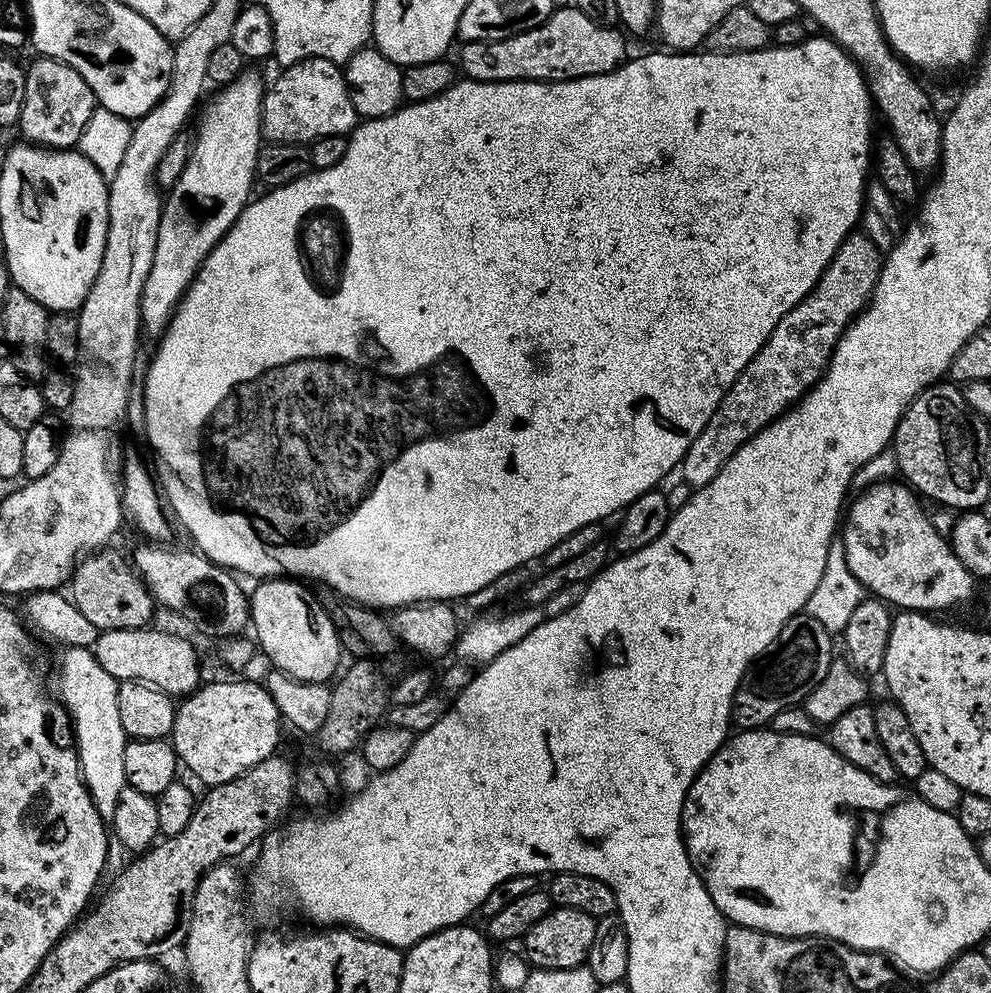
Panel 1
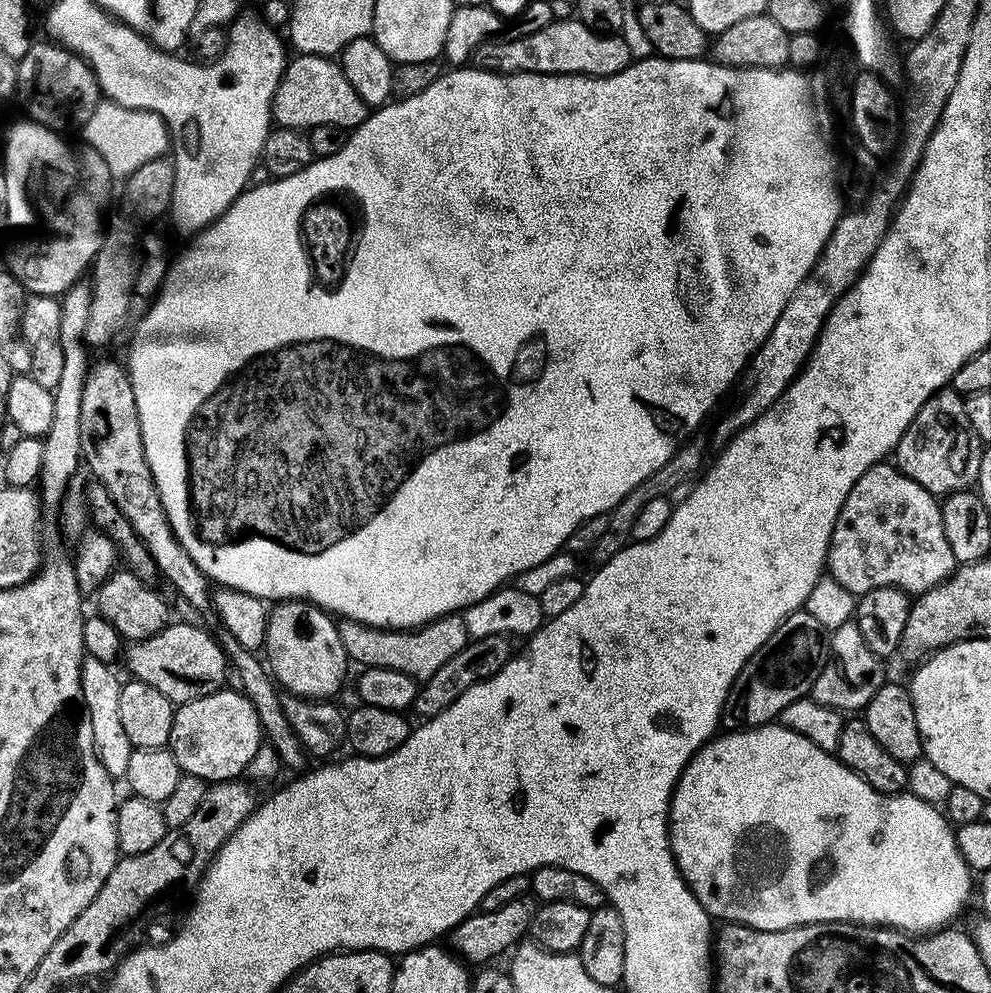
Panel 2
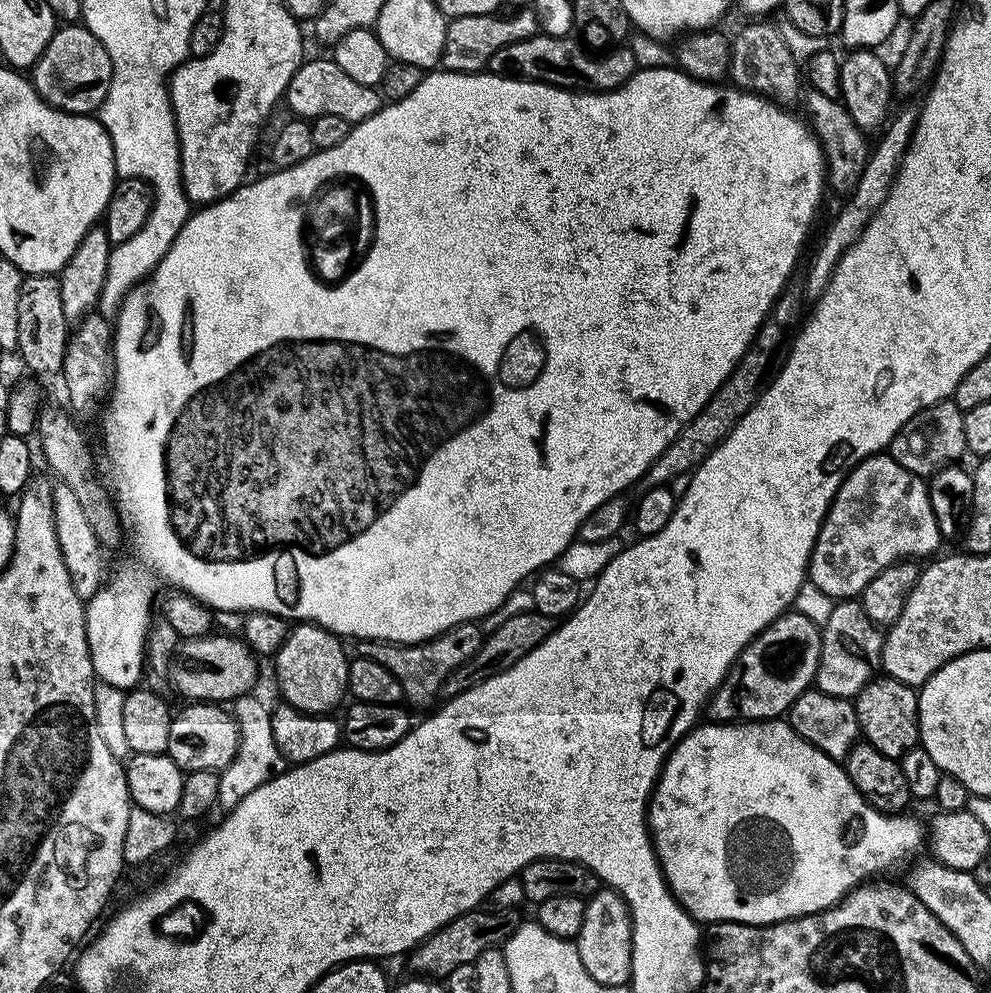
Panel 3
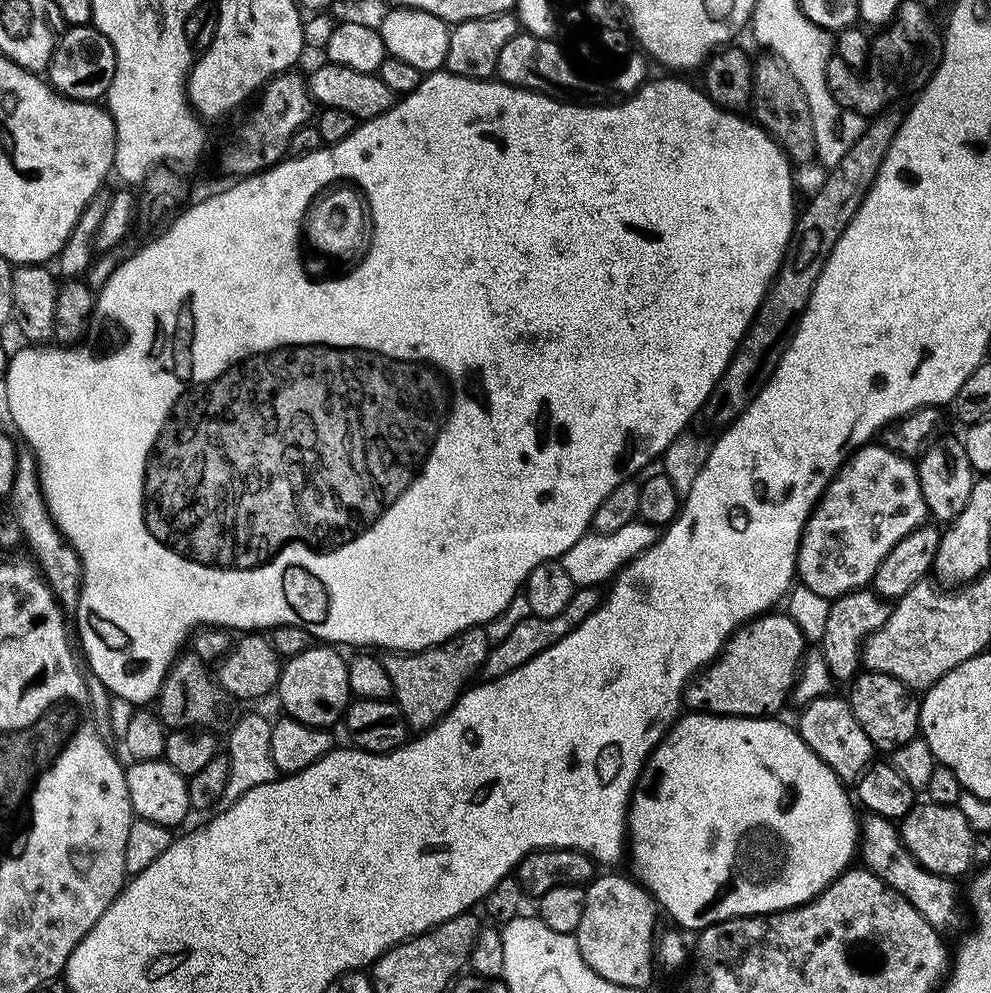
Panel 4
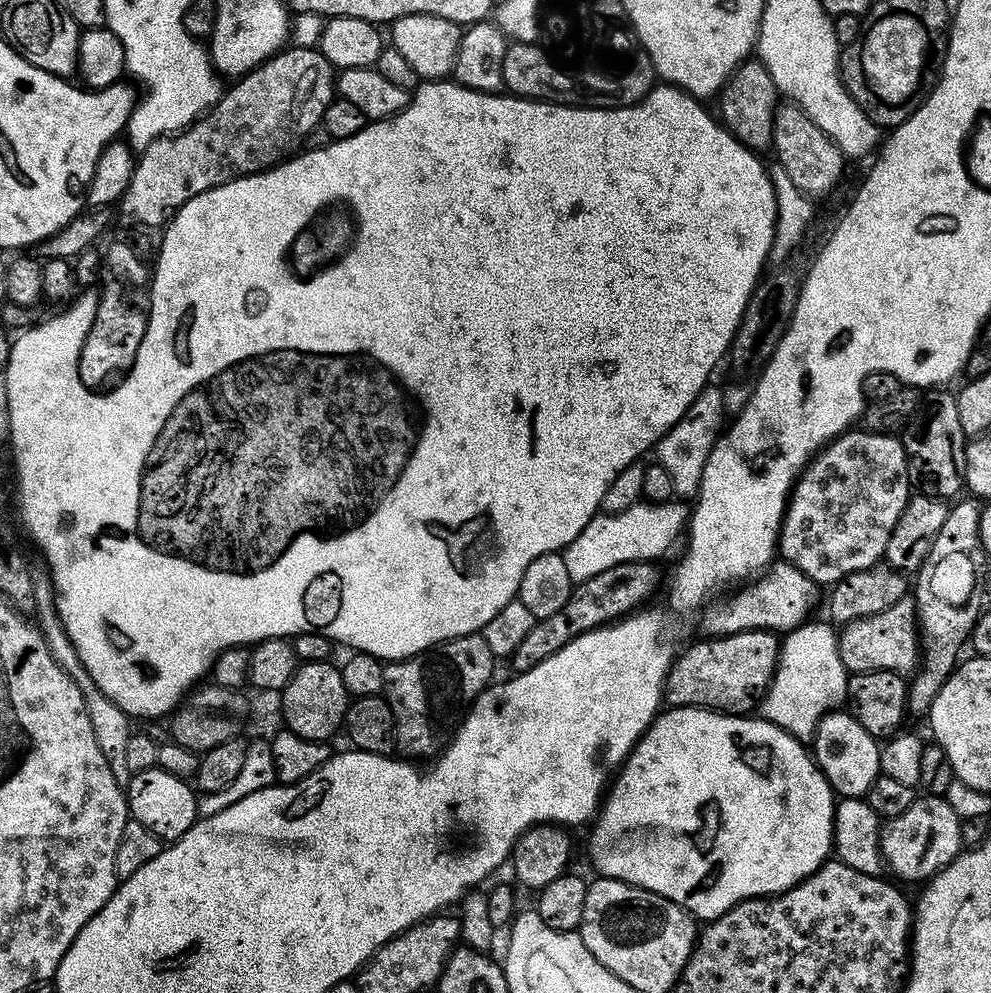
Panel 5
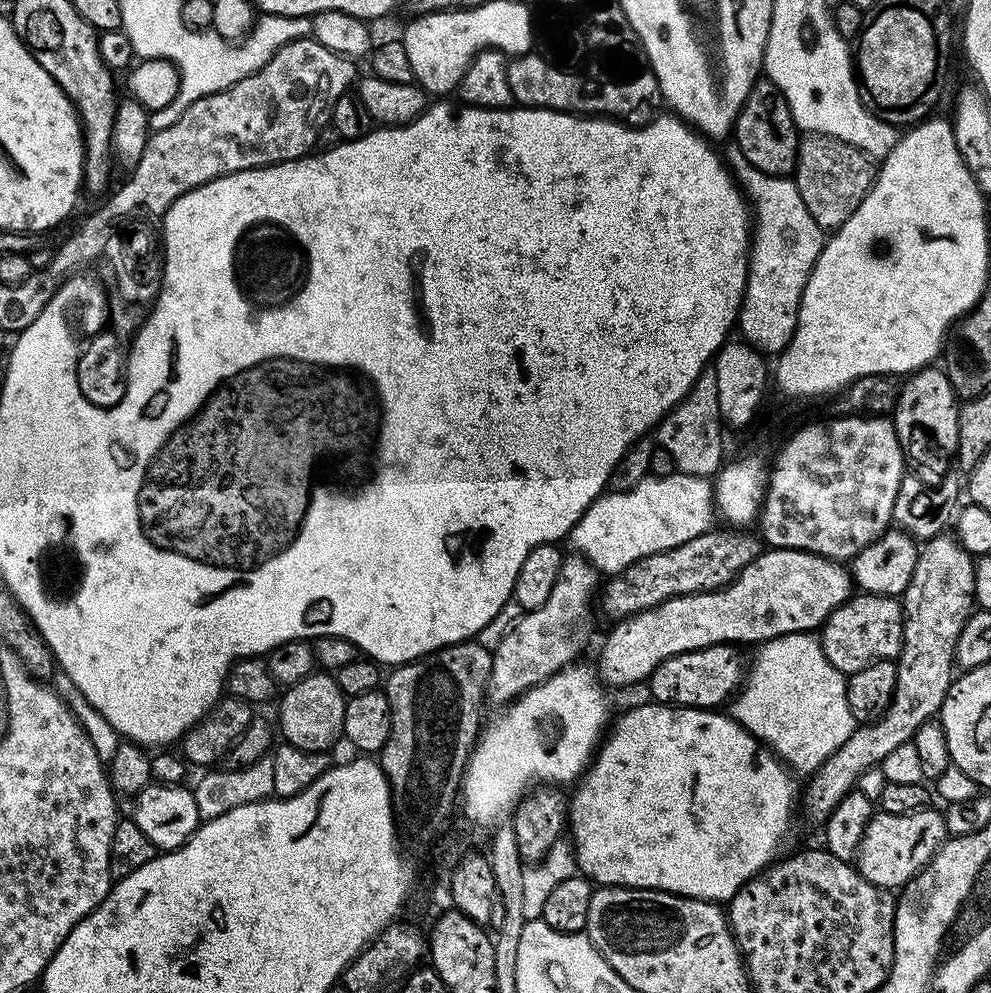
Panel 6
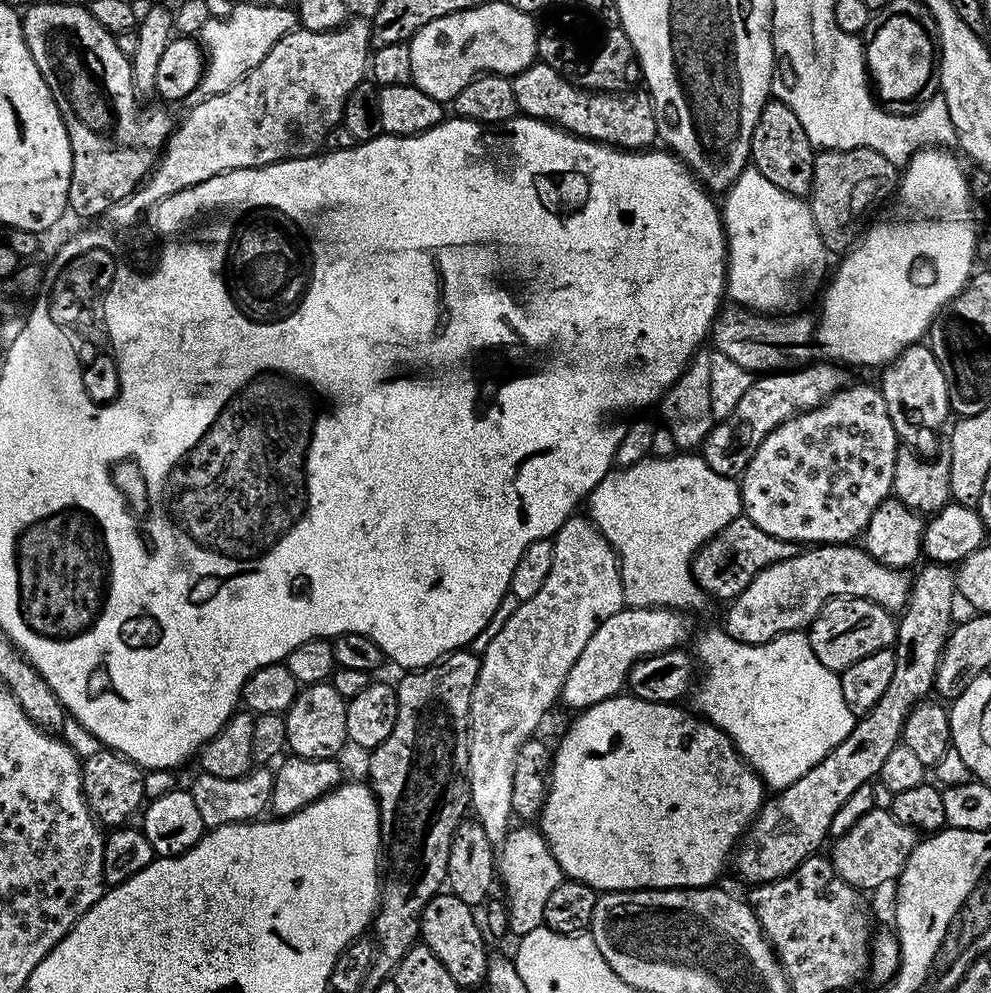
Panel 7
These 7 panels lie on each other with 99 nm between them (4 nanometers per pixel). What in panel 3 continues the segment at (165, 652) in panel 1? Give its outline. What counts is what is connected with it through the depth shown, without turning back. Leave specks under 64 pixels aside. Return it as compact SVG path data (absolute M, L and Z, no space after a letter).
M209 634L197 640L185 640L179 645L180 660L170 664L170 684L188 702L233 702L256 687L258 657L243 639Z

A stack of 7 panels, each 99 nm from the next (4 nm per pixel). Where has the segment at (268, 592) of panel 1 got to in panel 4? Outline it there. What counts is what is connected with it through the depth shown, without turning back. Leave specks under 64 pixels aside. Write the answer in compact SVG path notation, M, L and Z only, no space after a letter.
M313 646L302 650L302 654L289 656L283 661L275 691L280 692L280 704L284 707L285 717L315 728L331 729L332 724L341 723L352 691L348 677L348 660L336 652L339 651L332 646Z

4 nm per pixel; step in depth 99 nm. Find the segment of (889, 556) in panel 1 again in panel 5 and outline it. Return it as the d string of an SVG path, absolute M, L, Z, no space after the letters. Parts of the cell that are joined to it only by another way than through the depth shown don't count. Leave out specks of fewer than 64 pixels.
M849 430L837 436L831 444L827 444L826 447L820 449L813 456L792 490L792 495L784 513L784 523L780 526L779 555L787 563L794 565L798 570L802 570L802 574L809 576L818 586L824 586L824 584L825 586L834 585L840 580L845 580L850 574L854 574L858 570L866 570L870 566L881 563L884 560L886 542L890 542L890 534L894 534L894 526L898 526L898 518L902 518L904 507L908 504L910 495L910 489L908 489L908 468L910 469L910 461L907 452L904 450L904 441L895 435L883 436L877 432Z

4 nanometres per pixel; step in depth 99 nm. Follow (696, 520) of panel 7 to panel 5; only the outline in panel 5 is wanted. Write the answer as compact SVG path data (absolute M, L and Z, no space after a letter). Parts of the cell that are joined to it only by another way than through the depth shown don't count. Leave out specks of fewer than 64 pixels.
M641 502L630 506L630 510L621 512L604 512L597 514L574 542L563 549L566 571L573 582L583 582L594 578L594 574L602 574L602 570L610 570L610 566L618 566L622 562L635 560L655 561L676 540L676 535L686 528L686 508L677 502L654 504Z

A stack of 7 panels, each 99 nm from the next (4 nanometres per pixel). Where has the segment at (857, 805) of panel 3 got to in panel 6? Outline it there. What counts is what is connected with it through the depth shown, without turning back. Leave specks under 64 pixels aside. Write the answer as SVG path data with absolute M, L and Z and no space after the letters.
M655 702L647 703L648 704L640 704L637 708L632 708L629 712L622 713L617 720L615 717L615 719L611 721L602 743L597 747L594 753L592 763L588 765L584 775L580 777L578 783L575 785L575 788L577 787L576 793L574 793L573 796L571 793L570 799L568 800L568 823L566 828L570 833L572 851L574 851L576 858L576 867L583 875L587 876L589 880L600 886L607 886L610 888L656 888L659 892L673 892L675 896L685 896L686 898L694 898L695 900L727 902L732 899L734 893L737 892L747 880L752 879L753 876L757 876L759 872L763 872L769 864L777 859L778 853L776 853L776 851L779 850L780 843L783 842L784 835L788 832L788 823L792 820L792 807L794 807L795 804L797 807L798 804L798 784L796 788L795 782L792 781L792 779L794 779L793 773L790 771L788 765L785 764L771 748L766 748L760 741L755 740L737 720L732 719L731 715L724 713L723 716L723 711L709 710L707 708L677 708L667 704L658 704Z

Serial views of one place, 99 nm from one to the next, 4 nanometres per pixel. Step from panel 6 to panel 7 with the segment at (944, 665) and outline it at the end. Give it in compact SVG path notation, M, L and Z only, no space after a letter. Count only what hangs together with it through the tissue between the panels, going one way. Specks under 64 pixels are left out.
M931 562L925 565L912 580L912 592L896 626L894 675L890 677L882 698L857 719L850 734L846 734L846 738L842 738L842 742L838 742L818 766L806 770L798 782L790 782L790 786L775 793L774 798L769 797L741 839L732 862L748 885L765 884L785 877L821 849L822 842L829 837L831 819L839 807L854 794L854 790L858 790L858 786L879 777L882 762L886 762L890 750L901 743L906 714L910 714L912 707L933 691L940 651L954 627L952 603L957 603L958 593L956 578L949 565Z

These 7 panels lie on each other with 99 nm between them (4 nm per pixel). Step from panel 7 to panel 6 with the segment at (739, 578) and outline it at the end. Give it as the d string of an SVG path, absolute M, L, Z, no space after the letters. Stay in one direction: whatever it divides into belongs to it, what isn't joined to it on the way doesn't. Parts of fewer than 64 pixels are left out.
M728 530L732 532L703 532L682 546L650 554L631 564L616 576L608 576L598 592L598 608L609 616L609 621L625 620L627 616L650 610L675 596L689 596L695 592L713 592L725 588L736 579L754 558L762 551L762 544L748 530Z

